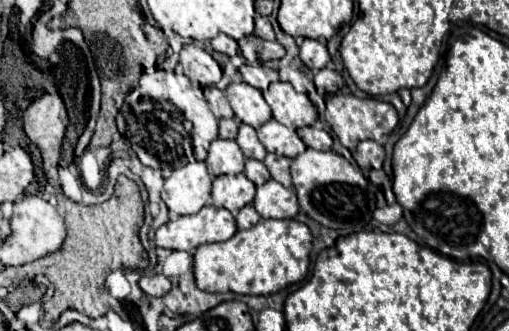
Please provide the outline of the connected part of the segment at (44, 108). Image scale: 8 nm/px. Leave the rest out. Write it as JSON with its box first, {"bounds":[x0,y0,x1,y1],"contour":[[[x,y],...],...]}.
{"bounds":[24,94,68,192],"contour":[[[44,94],[24,110],[24,132],[38,146],[44,160],[44,174],[48,182],[60,192],[58,158],[62,138],[68,126],[68,114],[59,94]]]}

